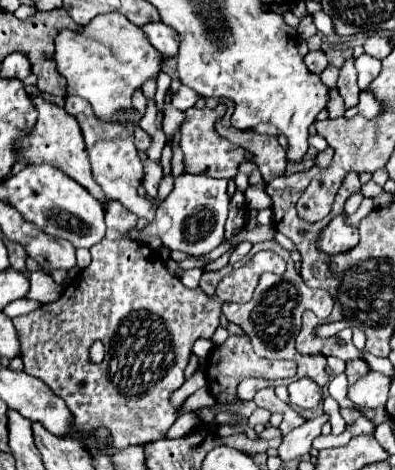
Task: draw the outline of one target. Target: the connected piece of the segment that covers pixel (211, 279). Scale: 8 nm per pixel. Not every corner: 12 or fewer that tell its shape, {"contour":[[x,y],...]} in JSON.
{"contour":[[233,266],[217,272],[203,272],[201,290],[207,296],[215,296],[219,280]]}

